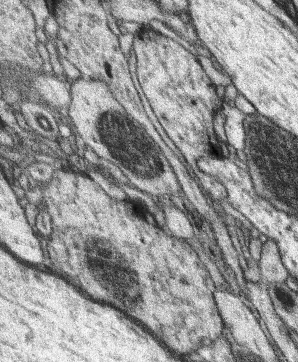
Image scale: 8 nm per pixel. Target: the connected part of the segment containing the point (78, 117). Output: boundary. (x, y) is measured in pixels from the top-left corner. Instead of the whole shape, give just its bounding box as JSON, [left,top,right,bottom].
[67,76,184,200]

